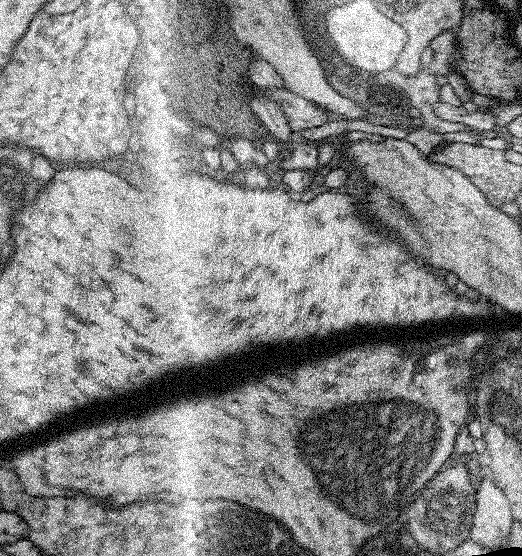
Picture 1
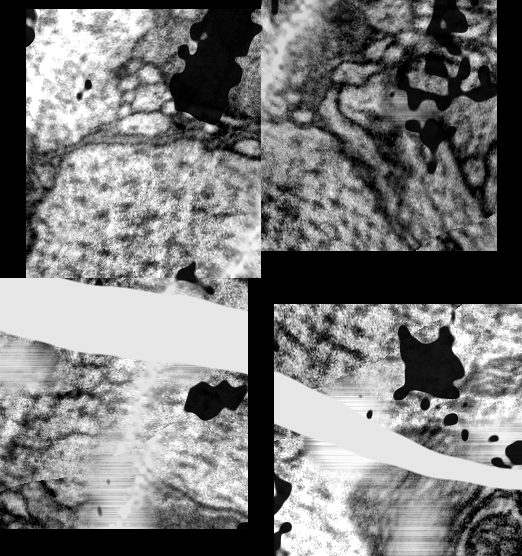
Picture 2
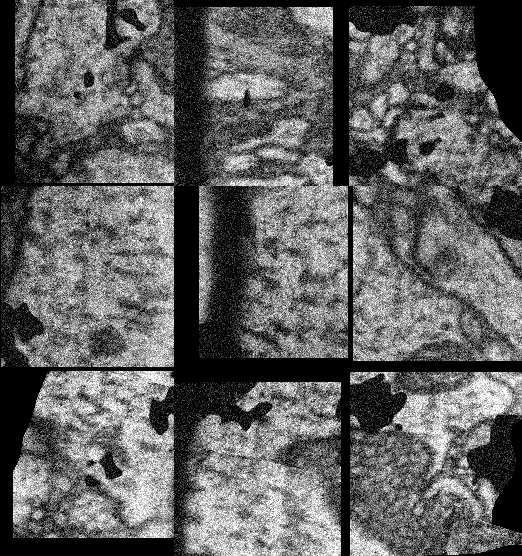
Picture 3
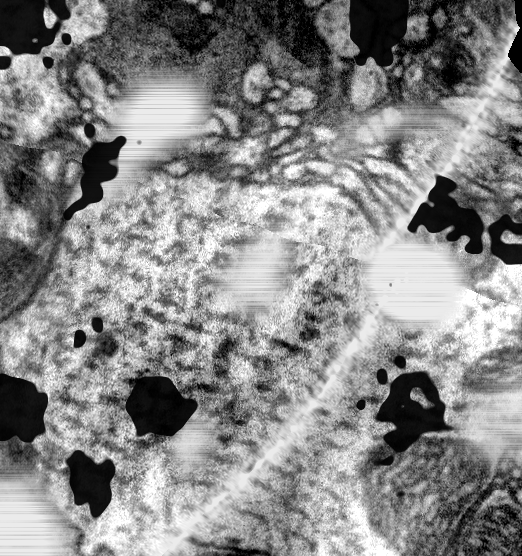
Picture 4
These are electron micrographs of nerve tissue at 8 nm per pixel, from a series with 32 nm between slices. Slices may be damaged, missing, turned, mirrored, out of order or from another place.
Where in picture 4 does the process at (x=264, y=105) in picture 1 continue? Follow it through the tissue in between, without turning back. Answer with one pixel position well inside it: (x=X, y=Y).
(x=257, y=81)

